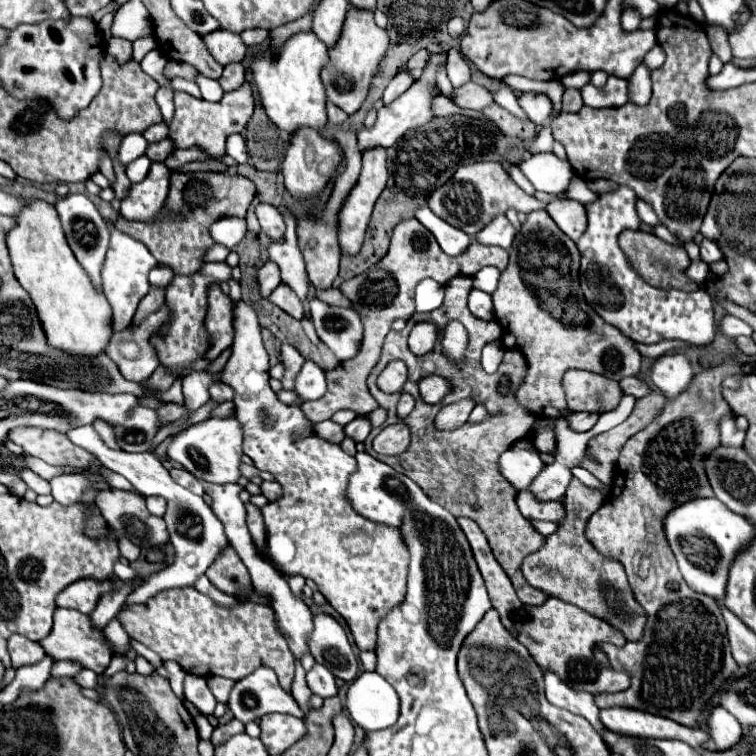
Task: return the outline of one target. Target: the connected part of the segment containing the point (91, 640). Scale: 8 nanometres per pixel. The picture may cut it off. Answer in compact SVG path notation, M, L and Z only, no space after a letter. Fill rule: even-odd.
M55 609L53 629L45 639L39 641L39 645L45 649L45 655L51 657L55 663L57 661L77 661L81 667L93 669L95 673L103 673L111 661L111 651L103 639L103 633L91 627L89 615L83 615L71 609Z

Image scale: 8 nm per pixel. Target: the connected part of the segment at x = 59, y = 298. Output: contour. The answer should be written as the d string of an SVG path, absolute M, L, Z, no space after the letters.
M31 199L31 203L27 203L15 217L15 227L5 239L15 267L15 277L23 289L29 291L51 347L85 357L103 353L107 339L111 339L113 333L109 325L111 307L107 299L91 287L87 273L79 267L79 261L67 245L55 207L43 199Z

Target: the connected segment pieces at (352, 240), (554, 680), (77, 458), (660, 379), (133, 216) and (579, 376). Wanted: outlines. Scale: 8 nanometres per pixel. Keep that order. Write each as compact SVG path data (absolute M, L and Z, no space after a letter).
M385 149L379 151L367 151L363 155L363 169L361 175L355 183L355 187L349 191L345 203L339 209L339 249L341 255L359 255L361 245L363 245L363 237L365 237L365 229L369 225L371 219L371 211L373 205L377 201L377 197L381 195L381 191L385 189L385 181L387 181L387 167L385 167Z
M543 671L545 679L545 697L551 705L567 709L575 715L585 717L599 733L603 731L603 723L599 719L599 709L593 703L593 695L587 691L575 691L567 683L559 681L555 671Z
M19 427L19 431L11 431L11 441L21 445L27 455L39 457L55 467L77 467L85 471L89 471L93 465L101 467L95 455L83 451L81 447L71 443L65 435L53 431Z
M661 355L651 367L651 381L661 389L667 399L683 393L693 379L691 363L683 355Z
M153 163L149 175L141 183L131 185L131 195L121 203L121 215L131 221L149 221L163 207L169 191L169 169Z
M567 371L563 377L563 389L571 411L603 413L619 405L623 393L617 381L609 381L603 375L591 371Z

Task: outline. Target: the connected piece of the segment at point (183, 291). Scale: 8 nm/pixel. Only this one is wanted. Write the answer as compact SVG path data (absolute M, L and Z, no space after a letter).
M205 263L197 273L193 275L175 275L173 283L169 285L165 293L165 303L171 307L173 317L167 327L163 327L163 335L155 339L155 349L159 349L159 359L163 359L165 367L171 367L173 371L181 371L187 365L191 365L195 359L203 357L203 351L207 351L207 333L203 327L205 311L207 311L207 291L209 283L223 283L231 279L231 267L227 263Z

